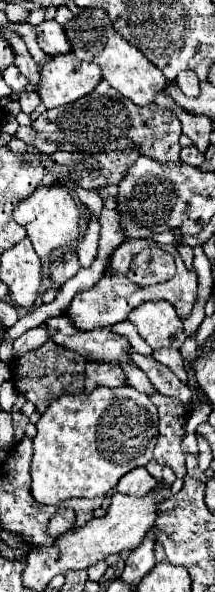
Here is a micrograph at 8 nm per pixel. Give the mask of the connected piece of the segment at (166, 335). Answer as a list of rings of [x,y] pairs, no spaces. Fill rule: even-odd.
[[[145,301],[129,313],[127,321],[131,321],[139,329],[139,335],[153,349],[179,349],[185,341],[183,323],[167,301]]]

